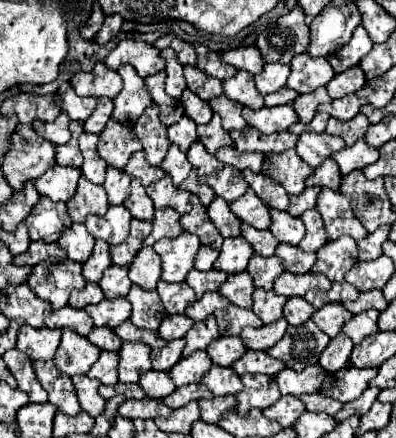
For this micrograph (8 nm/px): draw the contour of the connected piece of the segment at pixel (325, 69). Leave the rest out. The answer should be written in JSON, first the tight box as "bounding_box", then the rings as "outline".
{"bounding_box":[288,53,334,93],"outline":[[[302,53],[300,57],[292,59],[290,67],[292,73],[288,77],[288,87],[298,93],[312,93],[334,77],[334,69],[326,61],[326,57],[314,59],[308,53]]]}

